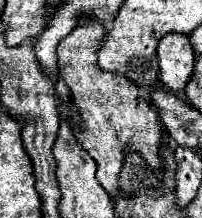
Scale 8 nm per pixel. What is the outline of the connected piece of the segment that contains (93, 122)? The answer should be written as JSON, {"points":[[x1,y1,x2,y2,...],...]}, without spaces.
{"points":[[80,16,76,28,60,40,56,54,60,78,70,88,72,102,80,116,80,126,74,128,74,136,78,144,96,160,96,180,114,198,118,194,118,174,122,168,124,150,132,146,132,150,142,154,142,158,150,164,156,176,160,176,162,160,158,160,158,150,168,140,168,134,164,132,158,114,152,110,152,106,134,82,126,80,126,76,120,76,116,72,100,70,96,62,96,52,104,36,106,28,100,22,88,16]]}

